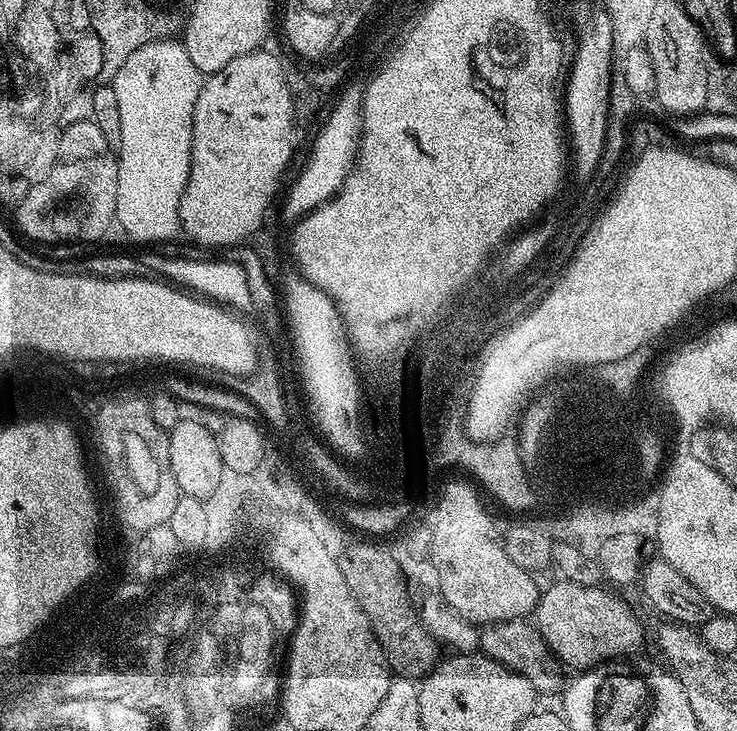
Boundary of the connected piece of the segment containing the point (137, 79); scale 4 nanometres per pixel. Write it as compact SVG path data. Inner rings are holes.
M179 39L171 40L151 40L149 44L135 50L122 62L122 68L110 81L114 93L118 98L119 117L121 118L121 142L118 147L116 165L118 166L118 198L116 199L116 219L115 223L120 224L120 228L132 240L137 240L140 244L160 244L163 240L172 240L177 235L181 235L180 227L180 203L182 194L186 190L186 182L190 178L190 166L192 165L192 123L194 122L194 104L198 102L202 74L194 62L190 62L190 54L186 54L183 43Z

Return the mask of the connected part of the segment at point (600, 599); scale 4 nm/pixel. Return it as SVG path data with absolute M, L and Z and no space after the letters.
M559 582L552 584L541 591L540 598L536 602L534 623L541 634L541 638L547 644L547 651L561 665L569 664L572 670L595 668L596 665L624 658L627 652L632 652L644 640L644 628L640 625L638 617L632 613L632 608L620 596L607 592L604 588L596 588L595 583L588 585Z

